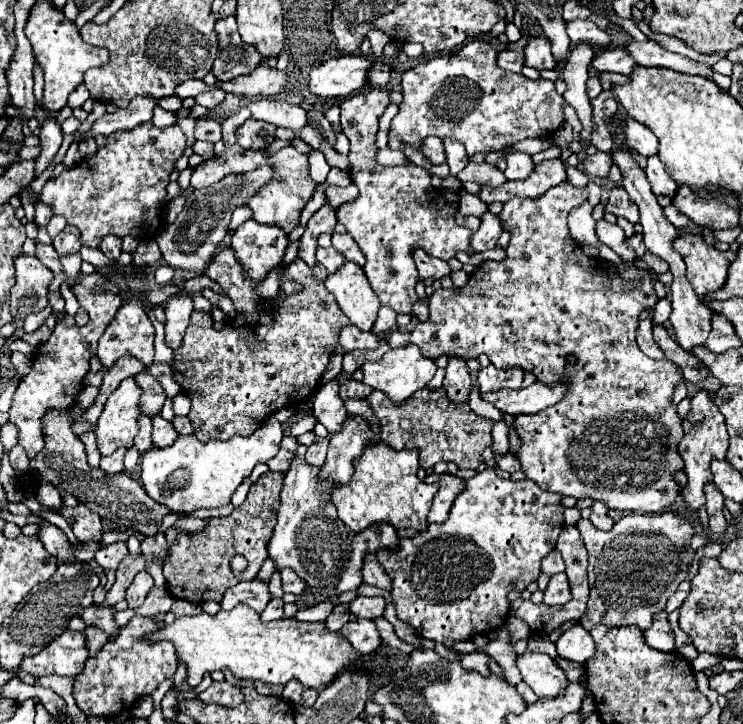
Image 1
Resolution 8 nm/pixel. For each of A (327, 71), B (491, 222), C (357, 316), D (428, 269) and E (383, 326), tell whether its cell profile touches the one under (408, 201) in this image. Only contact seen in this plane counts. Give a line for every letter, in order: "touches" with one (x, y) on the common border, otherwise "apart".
A: touches (351, 94)
B: touches (470, 244)
C: touches (371, 286)
D: touches (428, 254)
E: touches (391, 308)

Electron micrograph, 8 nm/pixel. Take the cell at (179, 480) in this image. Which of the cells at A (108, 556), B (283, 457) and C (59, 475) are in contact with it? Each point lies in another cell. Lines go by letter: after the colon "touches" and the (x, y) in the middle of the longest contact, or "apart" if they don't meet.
A: apart
B: touches (274, 455)
C: touches (154, 499)

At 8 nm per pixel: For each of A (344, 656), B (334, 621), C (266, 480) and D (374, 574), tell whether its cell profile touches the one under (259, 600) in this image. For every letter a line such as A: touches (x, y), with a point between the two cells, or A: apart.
A: touches (242, 604)
B: apart
C: touches (234, 585)
D: apart

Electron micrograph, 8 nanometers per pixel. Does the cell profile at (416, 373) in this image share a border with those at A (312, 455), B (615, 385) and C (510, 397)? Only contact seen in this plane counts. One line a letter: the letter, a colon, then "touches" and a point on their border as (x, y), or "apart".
A: apart
B: touches (416, 346)
C: apart

